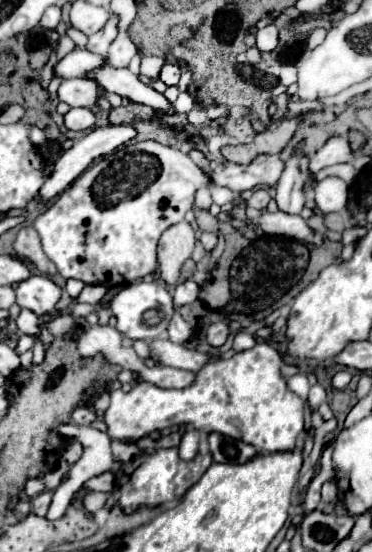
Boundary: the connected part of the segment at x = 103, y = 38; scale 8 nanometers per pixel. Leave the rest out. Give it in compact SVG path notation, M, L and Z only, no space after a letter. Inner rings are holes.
M111 17L111 21L109 21L101 31L97 31L95 35L89 37L85 49L91 51L91 53L105 55L107 49L109 49L109 45L111 45L111 41L115 39L115 35L117 35L117 19Z

